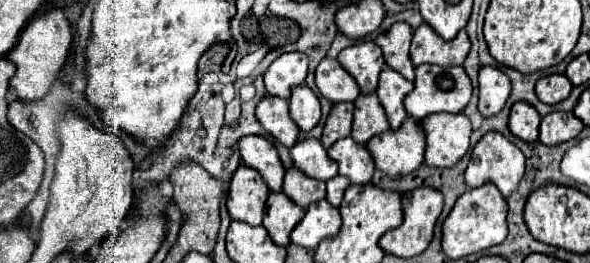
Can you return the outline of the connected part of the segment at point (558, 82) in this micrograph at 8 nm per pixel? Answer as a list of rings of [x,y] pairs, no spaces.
[[[551,74],[551,76],[545,76],[537,82],[537,88],[535,88],[535,94],[541,102],[545,104],[559,104],[563,102],[569,92],[571,92],[571,82],[561,76],[561,74]]]

